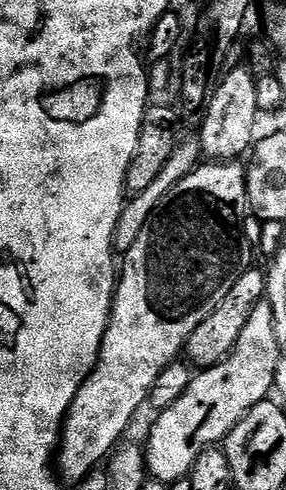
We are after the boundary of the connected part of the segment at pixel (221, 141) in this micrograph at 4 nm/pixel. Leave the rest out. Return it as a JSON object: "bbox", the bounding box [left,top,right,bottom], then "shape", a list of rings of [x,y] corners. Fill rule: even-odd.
{"bbox":[197,66,261,160],"shape":[[[241,66],[226,72],[218,80],[210,97],[207,110],[201,119],[203,128],[197,132],[199,150],[208,160],[238,160],[240,157],[246,156],[256,142],[255,126],[259,123],[261,112],[257,105],[256,76],[250,75],[247,70],[246,66]]]}

